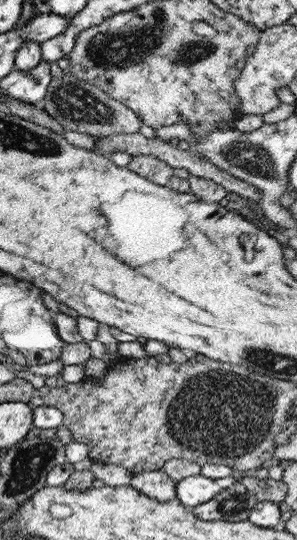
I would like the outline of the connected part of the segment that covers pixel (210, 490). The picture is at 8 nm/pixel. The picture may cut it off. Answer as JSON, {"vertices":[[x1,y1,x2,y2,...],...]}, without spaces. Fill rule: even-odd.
{"vertices":[[200,473,187,476,175,483,175,498,179,500,180,504,192,508,214,498,214,495,221,490,230,488,238,481,238,478,237,474,218,480,206,478]]}

